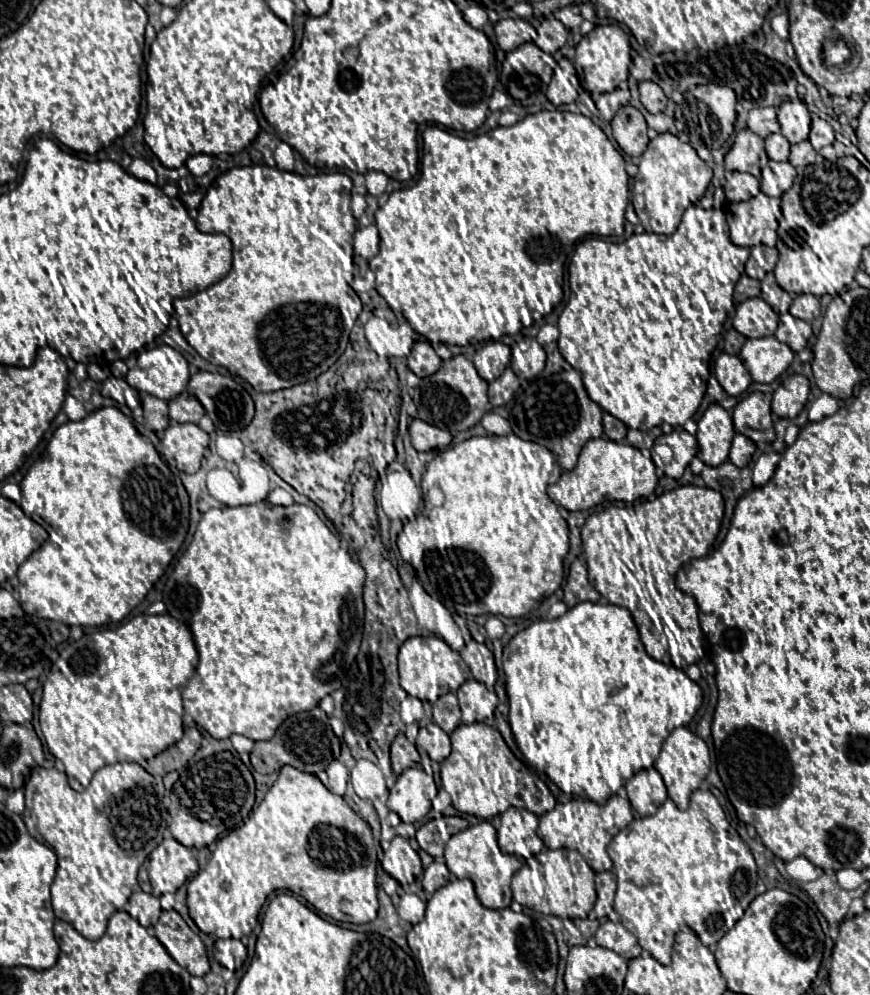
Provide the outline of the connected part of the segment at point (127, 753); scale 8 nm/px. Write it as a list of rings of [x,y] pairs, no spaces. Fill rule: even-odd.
[[[138,615],[138,617],[132,617],[132,619],[124,621],[122,625],[114,627],[114,629],[102,629],[102,631],[96,631],[96,633],[84,635],[80,641],[72,641],[60,653],[60,659],[52,665],[50,675],[44,683],[44,695],[42,695],[42,703],[40,703],[40,727],[42,727],[42,733],[44,733],[46,745],[48,745],[50,753],[64,763],[69,785],[72,789],[78,792],[84,790],[88,787],[92,775],[104,765],[118,763],[118,761],[142,763],[142,761],[148,761],[148,759],[156,757],[158,753],[166,751],[174,743],[178,743],[184,733],[182,689],[188,683],[188,679],[194,675],[196,667],[198,667],[198,651],[196,651],[196,645],[194,645],[192,631],[182,621],[176,621],[170,615]]]

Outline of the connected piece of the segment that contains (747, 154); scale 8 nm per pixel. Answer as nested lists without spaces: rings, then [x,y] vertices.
[[[744,129],[736,135],[732,149],[728,151],[724,165],[730,171],[748,172],[761,179],[761,170],[768,163],[768,155],[764,149],[764,139],[756,137],[750,129]]]

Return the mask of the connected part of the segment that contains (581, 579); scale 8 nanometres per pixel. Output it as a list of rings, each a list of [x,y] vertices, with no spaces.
[[[578,557],[572,565],[570,565],[570,573],[566,579],[566,587],[564,587],[564,603],[568,607],[578,605],[582,601],[598,601],[600,593],[590,585],[588,581],[588,571],[586,571],[586,561],[582,557]]]

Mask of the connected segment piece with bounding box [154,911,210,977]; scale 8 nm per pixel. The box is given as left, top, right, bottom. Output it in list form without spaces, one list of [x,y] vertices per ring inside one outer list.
[[[162,911],[158,923],[154,925],[154,935],[172,959],[190,971],[190,975],[204,977],[210,971],[204,943],[176,911]]]

